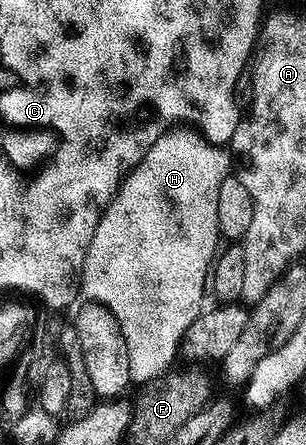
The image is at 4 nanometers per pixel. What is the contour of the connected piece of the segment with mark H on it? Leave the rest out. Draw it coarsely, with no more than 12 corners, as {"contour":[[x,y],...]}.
{"contour":[[152,142],[102,211],[80,292],[128,370],[171,371],[220,245],[232,156]]}

